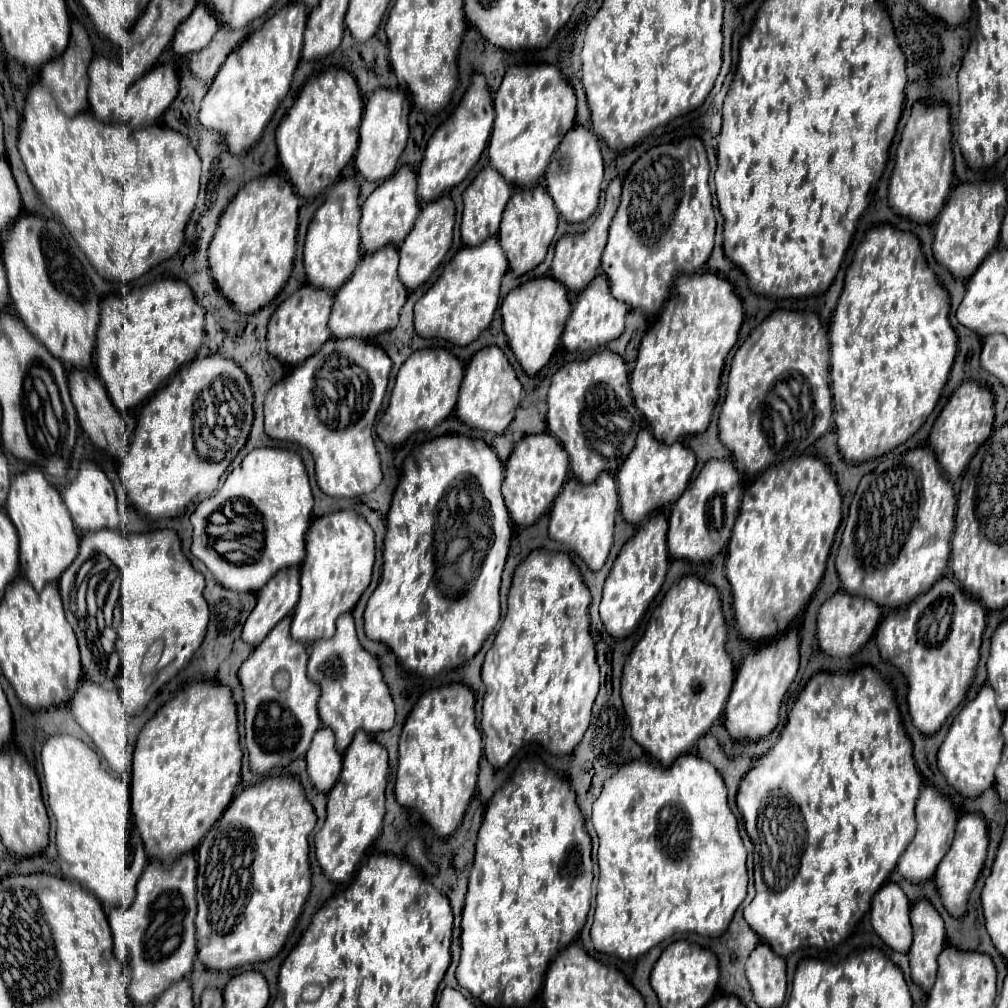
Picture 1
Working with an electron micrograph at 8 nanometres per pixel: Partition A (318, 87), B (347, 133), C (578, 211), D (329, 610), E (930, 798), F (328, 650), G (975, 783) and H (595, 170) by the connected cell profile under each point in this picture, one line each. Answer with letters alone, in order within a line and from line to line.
A B
C H
D
E
F
G

